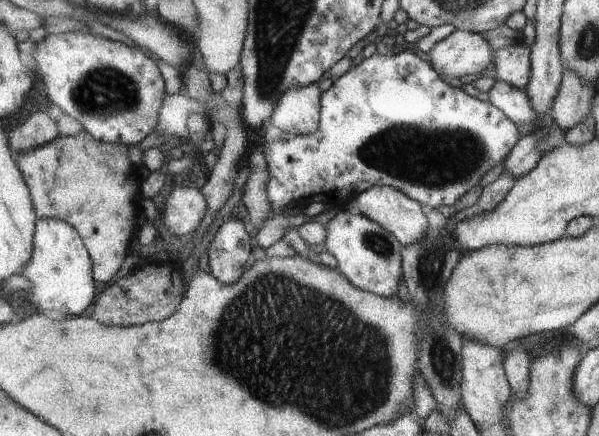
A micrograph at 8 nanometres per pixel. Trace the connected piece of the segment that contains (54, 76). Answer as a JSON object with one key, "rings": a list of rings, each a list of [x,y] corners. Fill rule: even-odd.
{"rings":[[[74,31],[46,36],[43,41],[35,43],[33,54],[39,66],[39,84],[46,90],[47,99],[78,121],[96,140],[128,147],[141,144],[149,134],[156,132],[168,93],[161,68],[147,51],[140,47],[129,48],[121,42],[85,31]]]}

